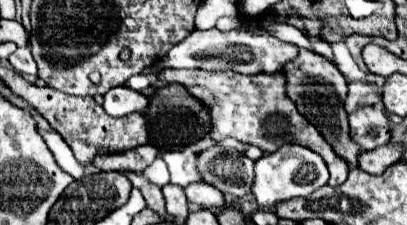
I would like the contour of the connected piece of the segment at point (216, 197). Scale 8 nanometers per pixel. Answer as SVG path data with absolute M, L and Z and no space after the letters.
M203 181L187 185L183 191L185 191L185 195L191 203L197 203L201 207L211 207L211 205L221 207L221 205L225 205L223 195L215 187L211 187L209 183L203 183Z

